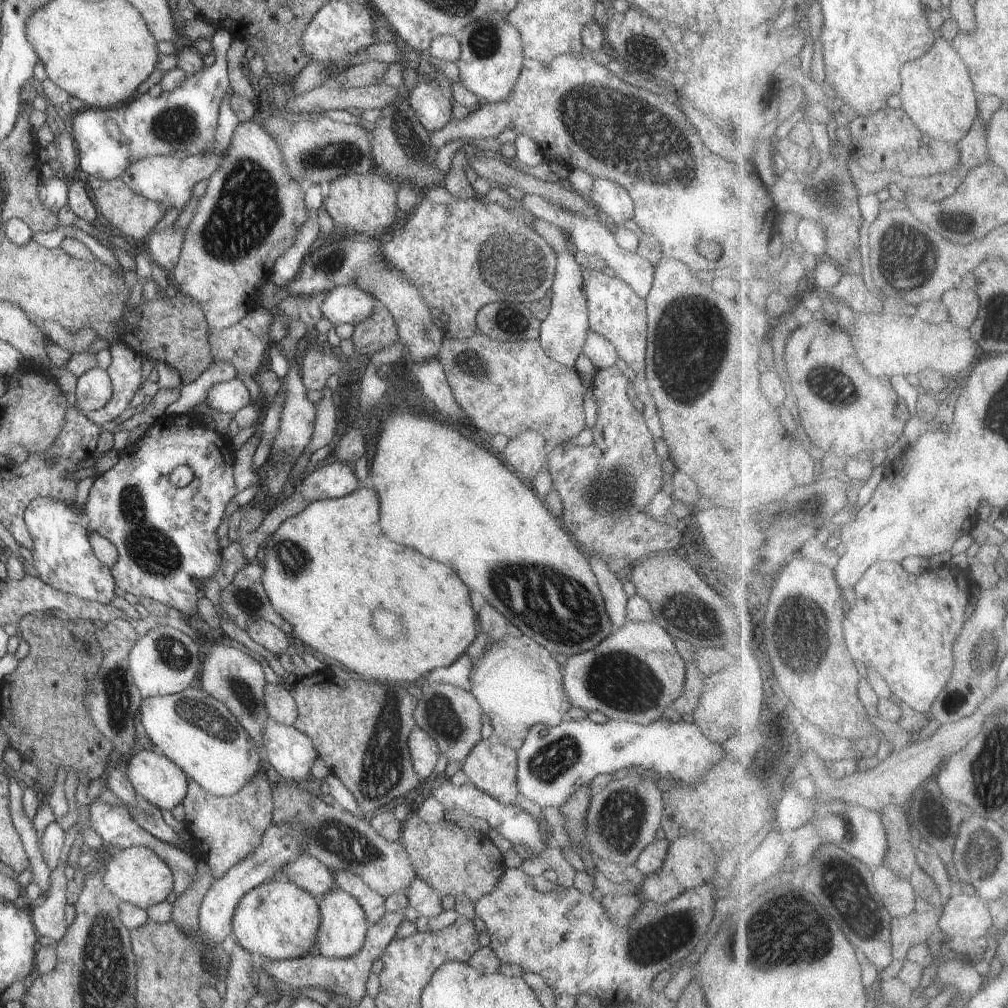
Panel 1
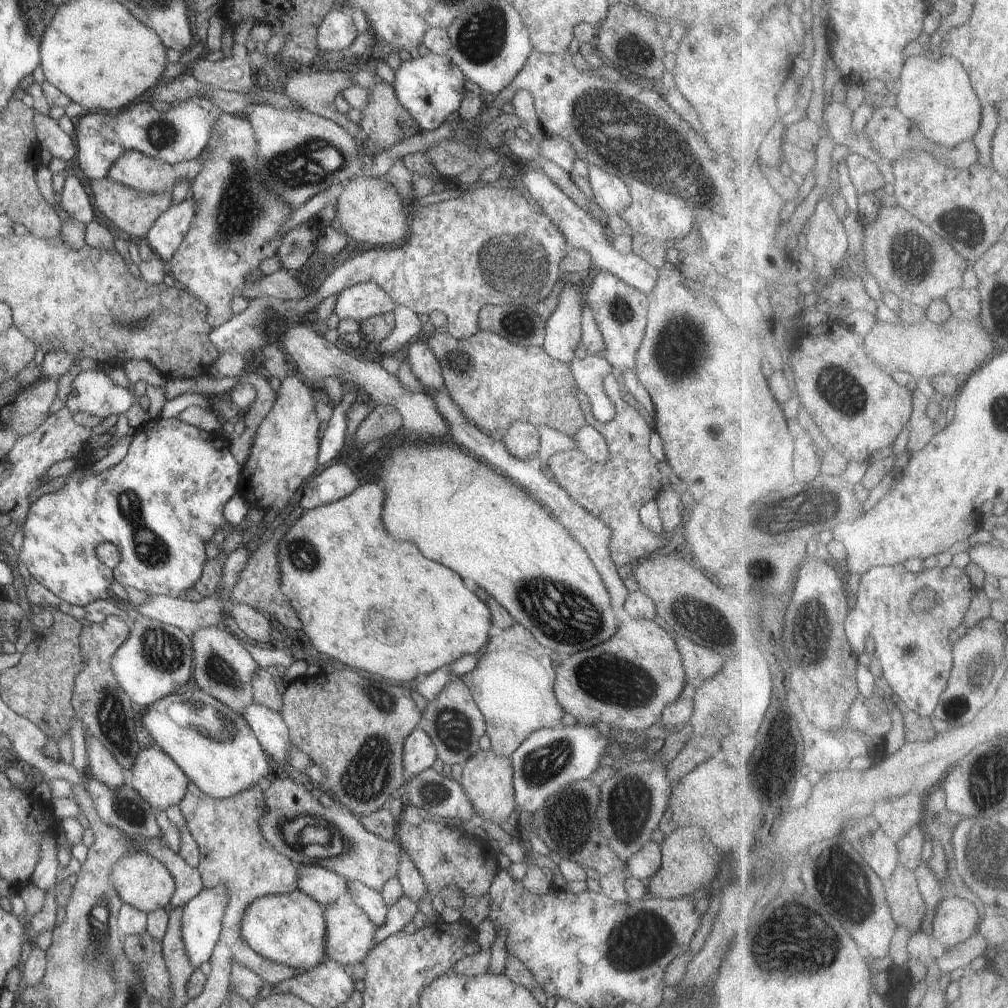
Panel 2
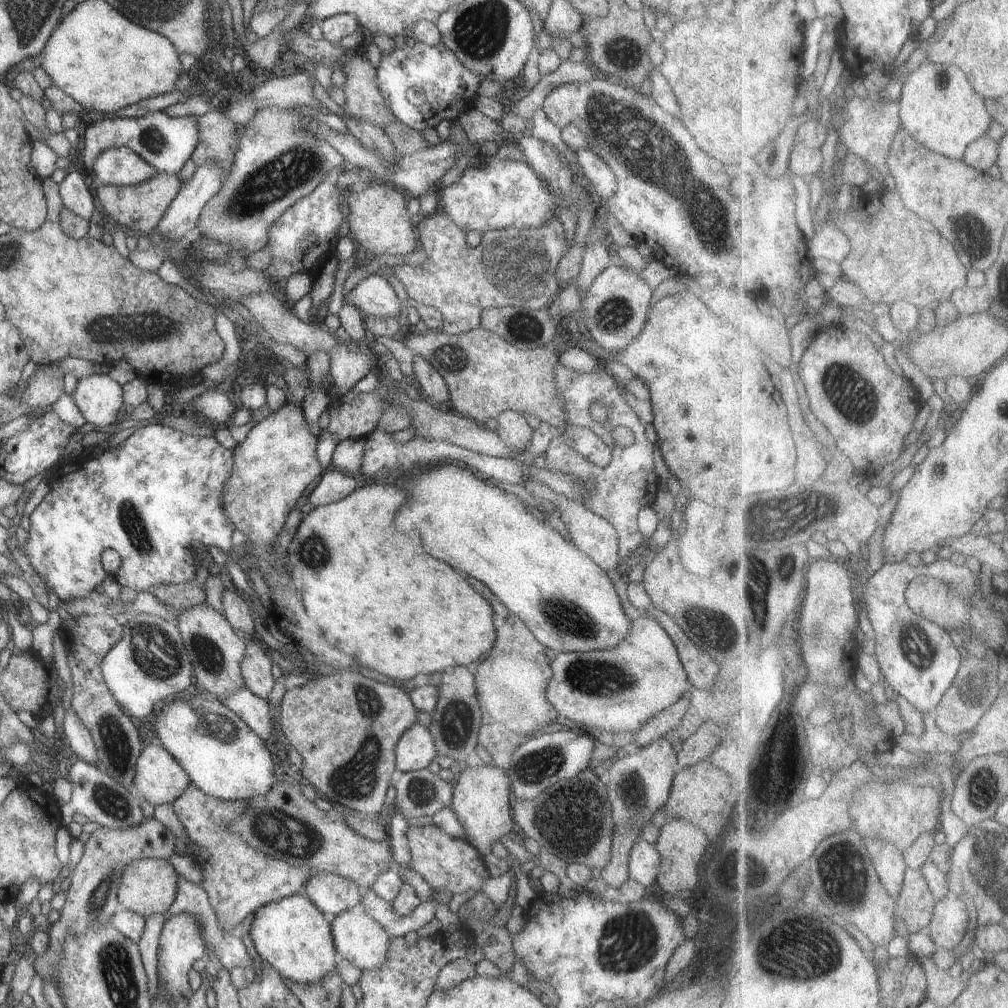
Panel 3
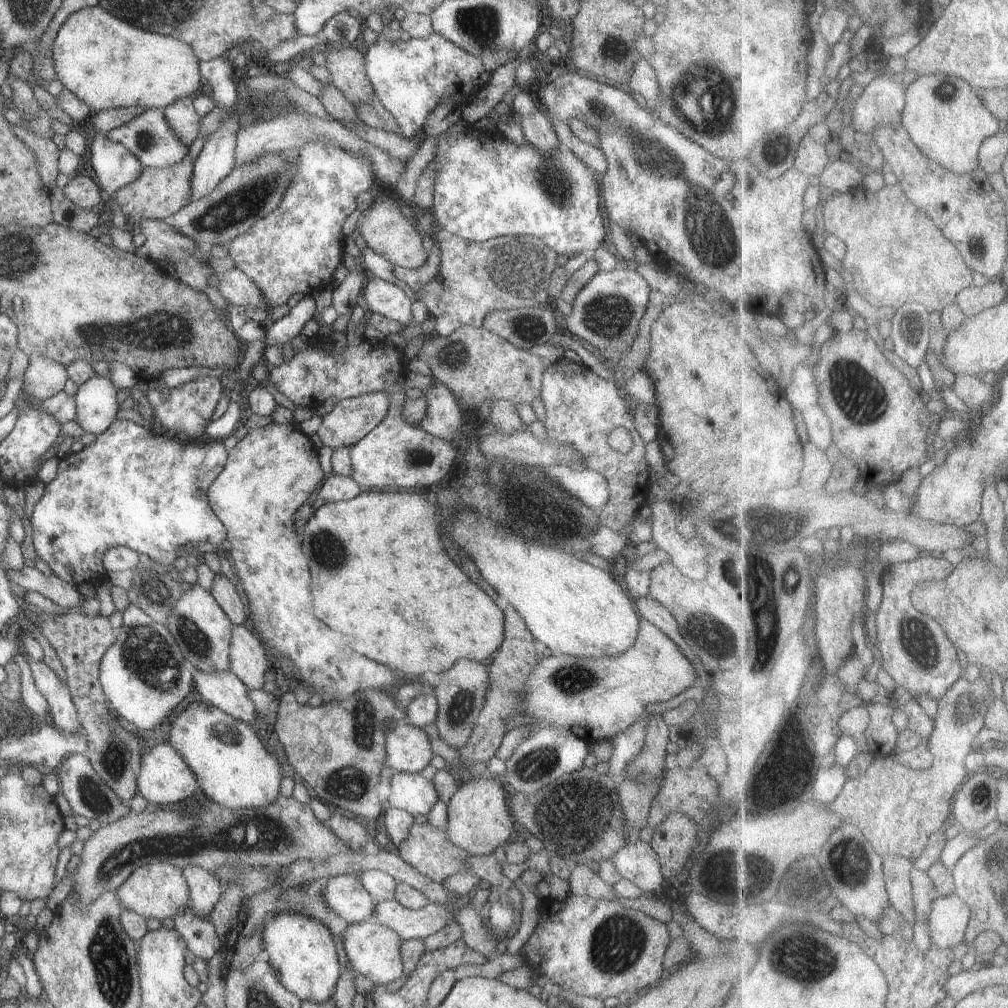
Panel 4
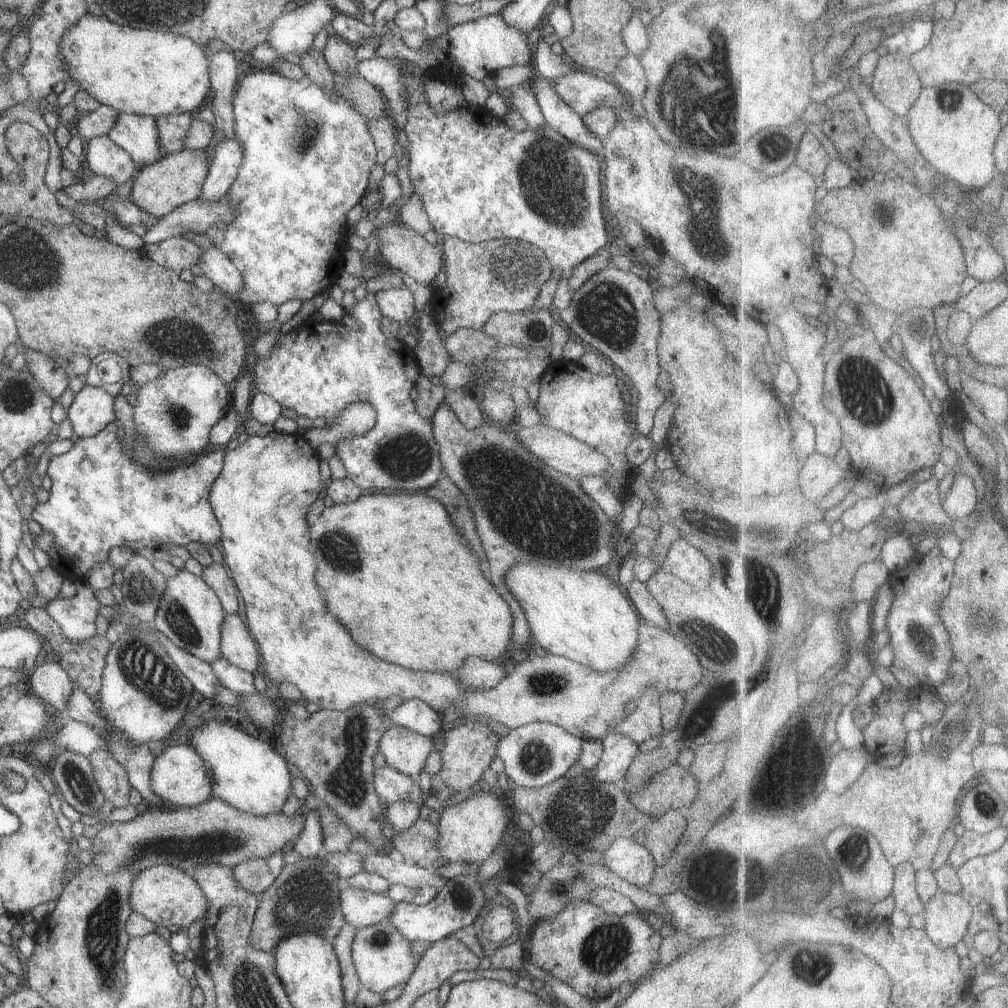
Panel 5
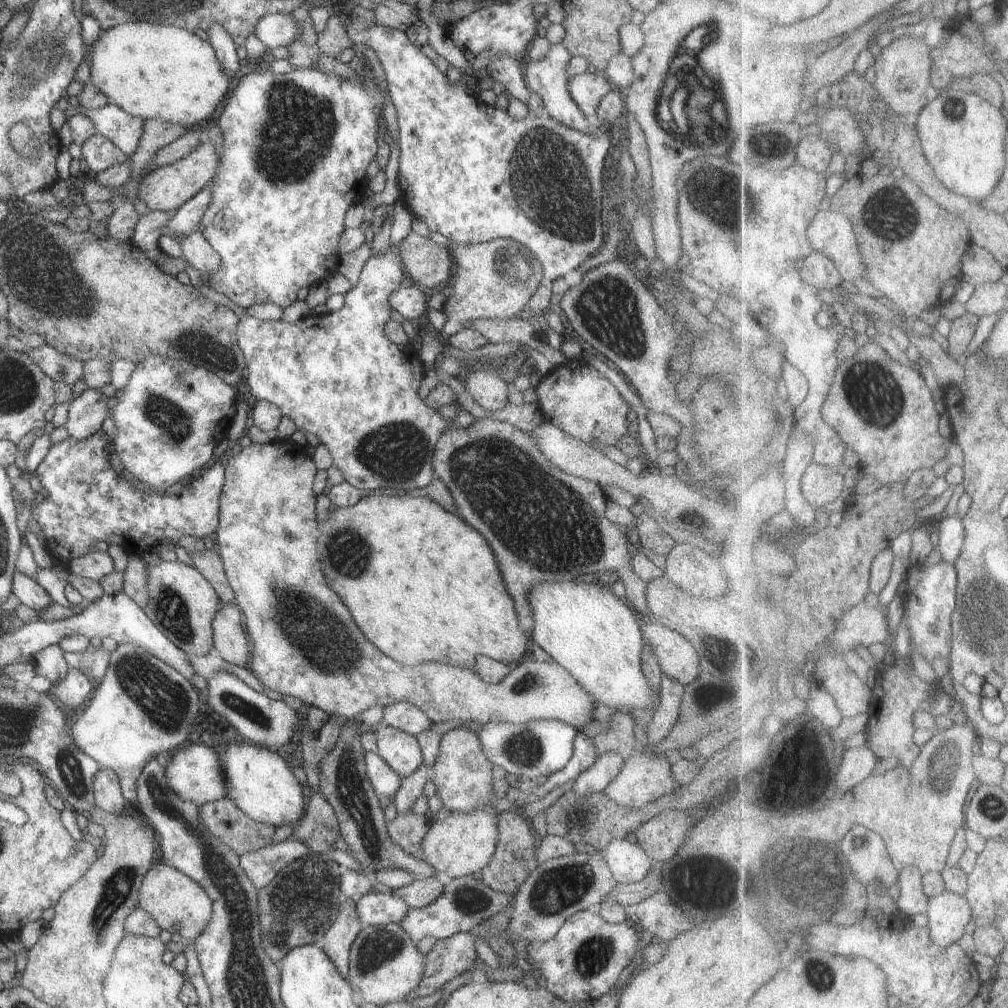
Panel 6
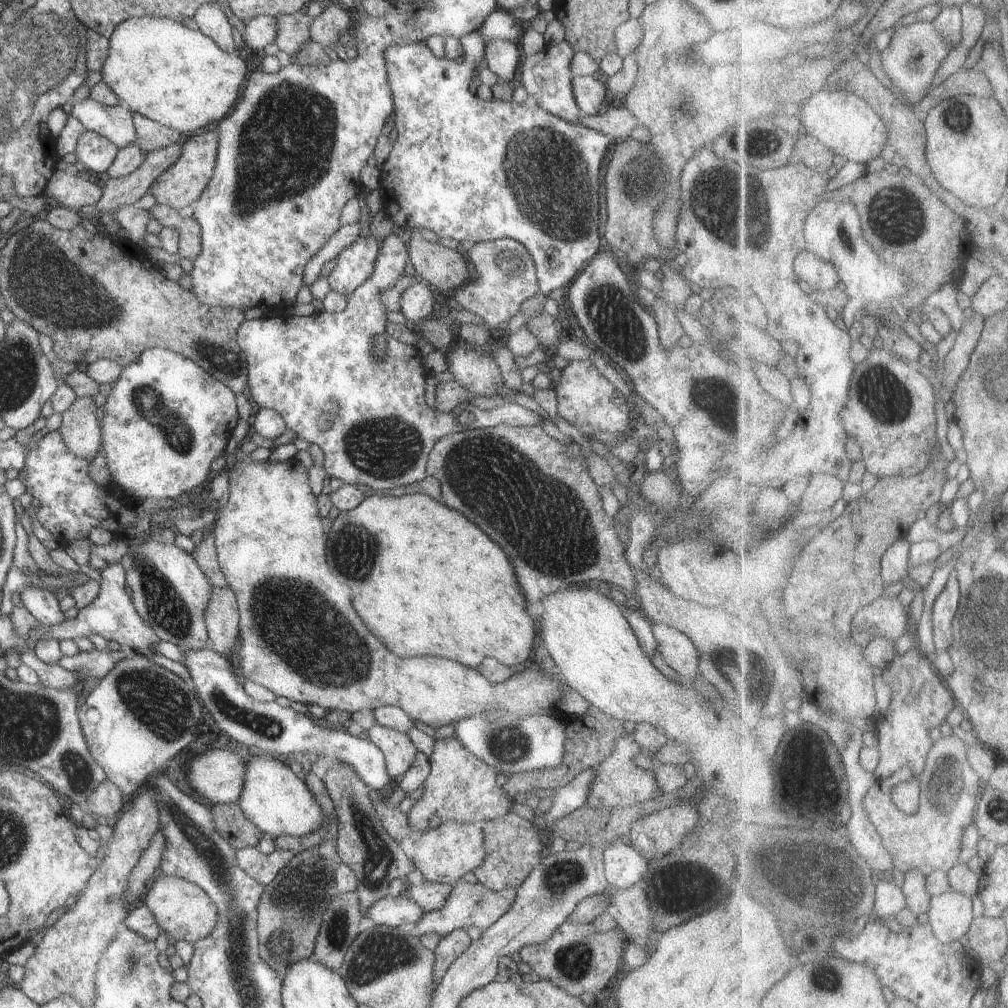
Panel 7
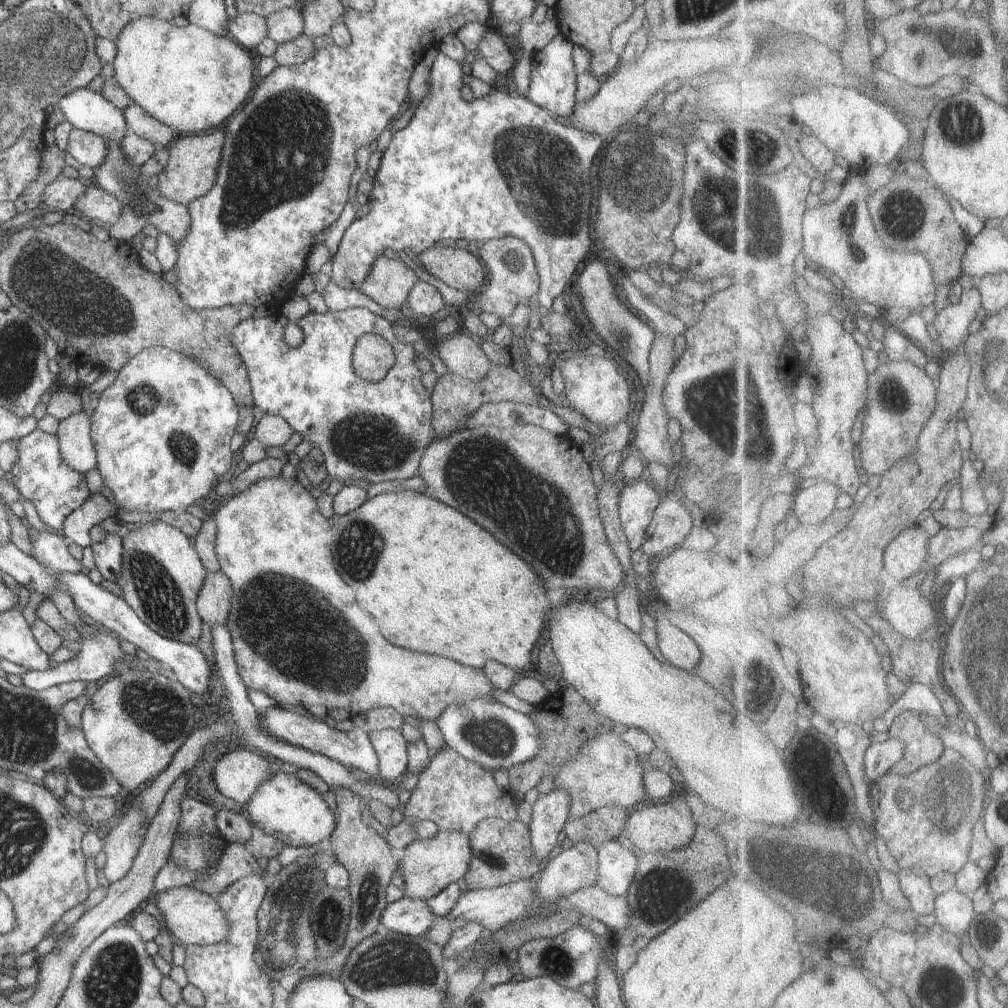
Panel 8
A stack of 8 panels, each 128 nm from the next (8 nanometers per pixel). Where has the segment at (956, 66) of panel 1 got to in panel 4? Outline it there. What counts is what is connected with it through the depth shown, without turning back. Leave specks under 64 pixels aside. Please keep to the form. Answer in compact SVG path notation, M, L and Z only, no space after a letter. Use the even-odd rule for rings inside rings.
M926 74L909 86L907 98L908 108L904 112L906 128L926 154L960 174L980 168L980 148L986 138L1000 132L1000 120L986 108L970 82L958 76Z

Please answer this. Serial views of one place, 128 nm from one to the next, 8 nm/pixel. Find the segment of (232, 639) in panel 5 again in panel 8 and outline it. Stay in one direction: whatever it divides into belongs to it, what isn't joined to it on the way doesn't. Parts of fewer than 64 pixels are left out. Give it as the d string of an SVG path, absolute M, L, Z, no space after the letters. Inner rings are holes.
M207 571L204 584L200 589L197 598L197 611L203 622L206 622L208 626L220 625L228 628L227 622L229 621L229 614L231 611L231 600L233 590L231 587L230 579L222 572L213 573Z

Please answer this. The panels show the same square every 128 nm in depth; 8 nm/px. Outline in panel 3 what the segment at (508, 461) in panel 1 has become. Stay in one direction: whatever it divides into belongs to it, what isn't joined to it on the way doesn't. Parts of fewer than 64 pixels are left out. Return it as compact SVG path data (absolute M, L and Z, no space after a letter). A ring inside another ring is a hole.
M508 409L496 419L498 422L497 435L501 441L516 451L524 451L531 447L533 429L522 415Z

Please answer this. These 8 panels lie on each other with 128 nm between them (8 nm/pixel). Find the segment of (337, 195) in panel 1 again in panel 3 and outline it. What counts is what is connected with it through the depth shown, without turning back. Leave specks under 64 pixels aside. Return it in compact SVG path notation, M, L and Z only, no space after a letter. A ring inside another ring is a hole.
M376 181L361 189L351 189L345 198L346 222L350 234L357 246L366 248L368 252L390 256L410 255L416 248L416 218L408 214L406 200L401 190L382 181Z

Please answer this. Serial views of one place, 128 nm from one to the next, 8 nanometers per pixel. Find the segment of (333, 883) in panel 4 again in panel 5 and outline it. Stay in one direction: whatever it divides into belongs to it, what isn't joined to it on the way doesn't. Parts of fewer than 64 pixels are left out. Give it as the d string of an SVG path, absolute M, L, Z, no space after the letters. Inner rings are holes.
M345 886L340 893L340 906L345 922L358 929L388 919L395 902L387 895L379 895Z

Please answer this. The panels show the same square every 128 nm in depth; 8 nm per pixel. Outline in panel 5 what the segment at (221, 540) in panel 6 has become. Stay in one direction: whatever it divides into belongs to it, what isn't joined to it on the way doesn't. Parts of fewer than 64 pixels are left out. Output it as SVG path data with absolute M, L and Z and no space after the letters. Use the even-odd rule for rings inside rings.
M274 431L264 437L248 437L234 450L225 451L222 470L211 486L208 497L221 526L219 548L223 554L223 564L229 569L229 575L242 596L247 629L264 658L261 672L268 678L268 683L272 682L278 686L282 682L290 682L297 686L303 698L302 702L313 702L321 709L342 712L363 702L376 704L378 699L403 696L404 700L420 699L427 702L438 714L448 707L456 707L464 720L482 716L482 720L491 718L512 729L540 721L558 725L584 740L602 740L612 734L612 728L626 718L626 702L638 699L645 689L652 687L661 694L665 691L684 694L707 678L707 672L702 668L701 662L682 640L676 638L672 632L649 625L644 620L639 622L639 639L635 651L628 664L621 666L620 670L596 672L561 655L549 654L534 658L524 656L508 676L488 690L466 689L454 673L413 671L374 658L370 652L362 650L350 638L350 634L346 634L338 620L326 610L314 582L316 560L308 550L310 536L304 516L309 512L308 506L318 499L318 494L325 484L319 464L318 451L303 436Z

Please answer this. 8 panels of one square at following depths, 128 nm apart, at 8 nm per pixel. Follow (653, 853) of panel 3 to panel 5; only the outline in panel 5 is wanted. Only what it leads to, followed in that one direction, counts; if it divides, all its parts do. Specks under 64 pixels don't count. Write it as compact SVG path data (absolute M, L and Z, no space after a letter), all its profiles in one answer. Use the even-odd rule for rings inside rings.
M632 838L616 839L597 859L603 861L620 880L626 880L638 887L649 885L654 878L655 858L645 845L633 841Z

